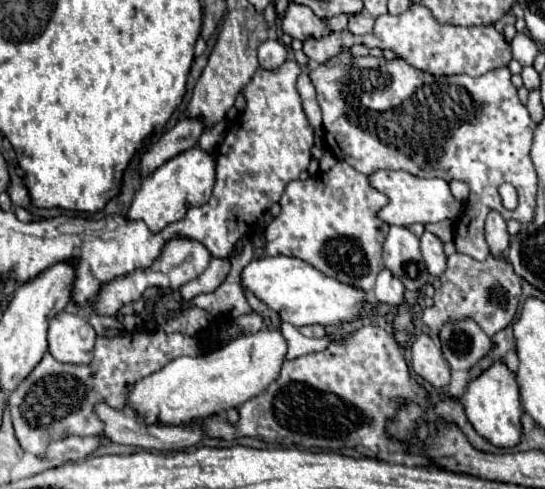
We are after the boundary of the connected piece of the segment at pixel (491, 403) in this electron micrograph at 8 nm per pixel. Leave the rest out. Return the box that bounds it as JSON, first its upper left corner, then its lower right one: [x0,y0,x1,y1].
[460,363,524,449]

